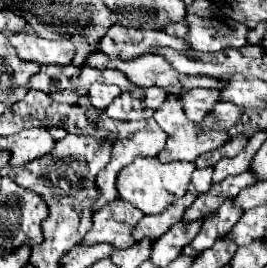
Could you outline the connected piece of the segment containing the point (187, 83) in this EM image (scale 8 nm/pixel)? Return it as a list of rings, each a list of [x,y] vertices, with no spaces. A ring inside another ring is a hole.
[[[95,51],[87,58],[85,66],[98,67],[98,69],[118,69],[136,87],[156,85],[174,95],[180,95],[186,89],[196,89],[196,87],[224,89],[224,85],[226,85],[222,79],[216,79],[216,77],[186,77],[184,73],[178,73],[160,55],[142,55],[132,61],[120,61],[120,59],[108,59],[104,53]]]

